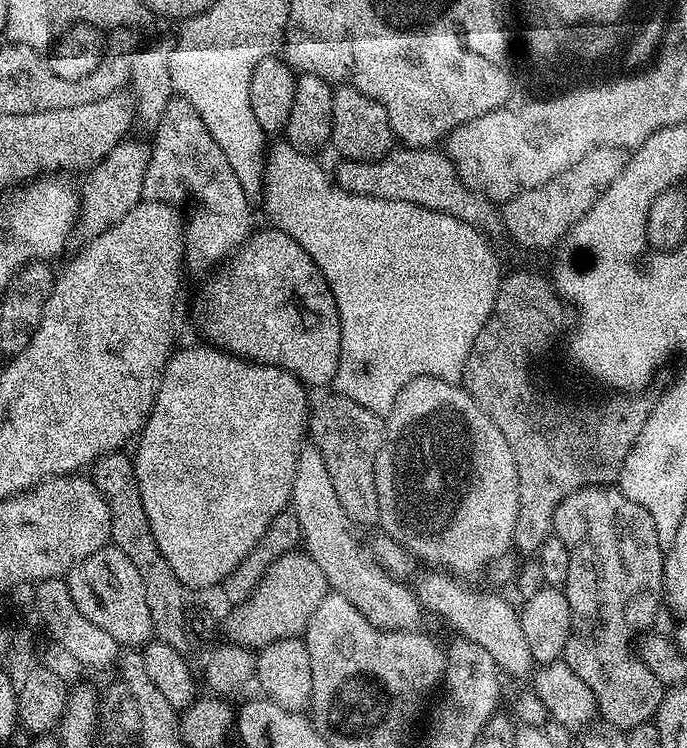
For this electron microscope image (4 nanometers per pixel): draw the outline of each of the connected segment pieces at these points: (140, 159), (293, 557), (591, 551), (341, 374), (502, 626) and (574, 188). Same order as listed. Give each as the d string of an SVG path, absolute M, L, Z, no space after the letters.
M132 139L121 140L118 146L114 146L114 150L110 150L110 154L106 154L106 158L98 161L96 167L83 177L84 189L81 187L78 192L80 213L76 216L74 229L75 239L80 239L80 242L98 238L98 234L122 222L122 218L126 218L126 214L130 214L130 210L141 203L142 182L148 169L150 148L145 141L143 144L140 140Z
M307 551L286 554L266 570L262 582L254 586L254 594L231 609L232 613L224 620L224 632L228 635L225 637L231 643L253 650L282 642L282 638L303 637L310 618L314 618L314 610L318 610L322 598L329 595L326 574L322 574L322 566L318 566Z
M601 486L598 488L583 488L567 496L558 506L556 516L552 519L552 526L554 534L562 542L562 546L566 546L566 550L570 550L570 574L568 575L568 581L562 586L562 591L570 602L572 629L570 630L570 638L564 647L562 659L565 664L570 666L570 670L574 670L574 674L578 674L578 678L582 678L582 682L586 682L586 686L590 686L590 694L594 694L599 715L601 717L605 716L612 723L609 725L613 729L631 730L640 724L647 724L655 717L660 705L660 699L664 697L665 693L665 689L658 682L658 678L654 678L654 674L650 669L641 662L637 649L634 647L634 641L637 637L651 629L648 627L655 622L656 615L660 612L660 604L662 608L662 597L664 596L664 557L666 552L658 542L658 530L654 530L654 518L650 518L650 514L646 514L646 510L642 510L642 506L638 506L638 502L627 500L619 487Z
M289 151L288 160L292 165L281 176L276 176L270 182L263 185L262 212L272 219L271 227L284 232L290 238L294 238L310 254L310 258L322 270L330 290L334 294L334 302L338 306L340 315L340 361L334 381L334 388L339 395L358 402L358 406L366 406L366 410L377 414L387 414L392 411L394 402L406 386L419 376L433 376L453 382L459 381L464 374L466 358L474 346L474 340L486 326L486 322L492 317L492 311L496 305L496 295L500 289L502 271L496 256L492 253L489 237L485 236L479 228L470 226L450 214L442 214L434 210L426 210L422 206L414 206L410 202L390 202L373 196L355 196L349 192L343 192L326 173L320 169L320 164L311 155L302 152Z
M432 570L416 586L421 605L436 614L440 614L463 639L482 646L492 658L501 673L520 680L533 675L536 663L530 654L526 634L522 631L519 611L498 594L476 592L464 588L461 581L447 573Z
M595 148L590 150L590 154L586 154L586 158L582 158L582 162L574 162L574 166L570 166L570 170L558 174L550 182L546 182L534 190L526 190L507 201L502 208L503 231L509 232L524 248L554 247L559 240L561 243L567 237L573 226L594 206L594 202L598 202L598 198L602 198L602 194L606 194L606 190L610 190L610 186L622 174L628 162L629 157L623 148Z

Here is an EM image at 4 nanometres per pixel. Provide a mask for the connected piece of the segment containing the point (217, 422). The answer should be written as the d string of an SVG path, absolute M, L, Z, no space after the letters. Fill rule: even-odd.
M215 346L203 347L184 348L181 352L179 349L168 357L168 365L164 367L164 375L160 377L160 386L156 389L156 401L151 414L148 415L148 421L138 433L138 439L135 441L136 452L134 451L136 481L142 506L146 510L146 518L150 522L150 530L154 534L154 542L166 558L166 562L170 562L170 570L174 570L181 585L188 590L212 588L215 584L216 587L223 585L225 578L238 566L238 562L242 562L242 558L250 554L258 538L266 534L266 526L270 526L270 522L274 522L274 518L289 507L300 450L306 444L310 415L309 389L301 384L297 376L291 376L289 372L283 372L282 369L269 364L257 364L234 356L230 352L221 352Z

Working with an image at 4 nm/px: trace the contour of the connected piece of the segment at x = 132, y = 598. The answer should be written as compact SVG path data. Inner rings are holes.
M114 546L99 548L67 573L66 581L74 606L95 626L106 630L120 646L144 646L153 639L146 589L142 586L138 570L134 570L134 562L130 562L122 550Z

